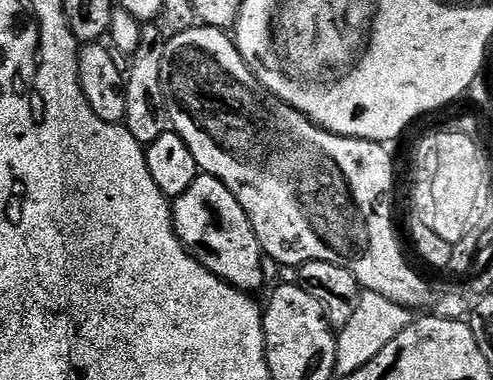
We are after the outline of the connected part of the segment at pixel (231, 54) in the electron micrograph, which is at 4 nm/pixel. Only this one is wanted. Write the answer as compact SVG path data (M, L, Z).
M197 23L190 31L182 31L182 35L167 38L162 55L162 87L164 88L164 102L168 104L168 120L171 128L190 147L190 155L194 155L197 170L201 174L208 174L221 180L233 192L246 213L250 226L261 244L263 256L270 262L276 261L277 266L302 266L311 261L321 261L342 267L350 274L351 280L360 284L361 290L377 292L386 299L402 307L418 311L432 297L432 289L412 270L410 262L404 258L404 249L396 238L396 225L392 222L392 184L396 181L396 173L392 170L392 157L388 154L389 146L378 141L363 141L357 137L343 137L317 125L304 113L299 113L293 105L279 101L273 93L262 87L260 80L250 71L246 59L238 51L235 40L225 30Z

